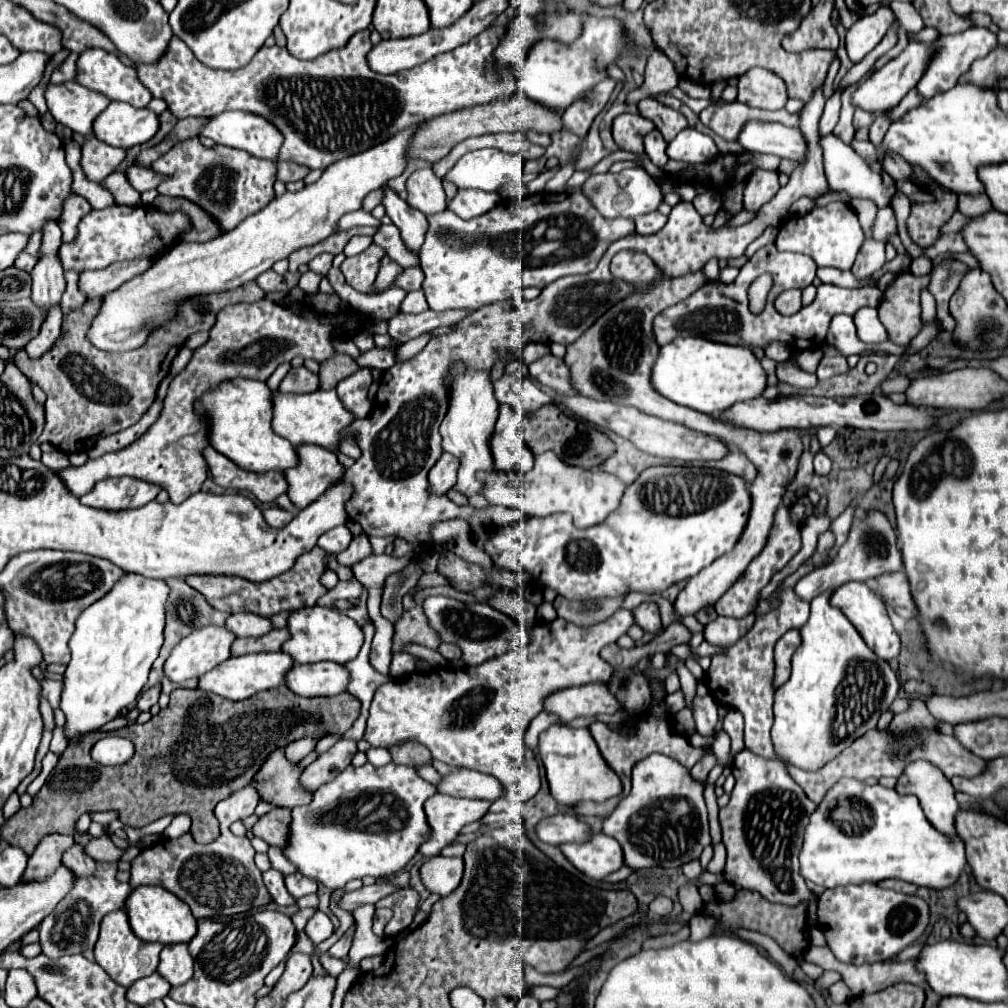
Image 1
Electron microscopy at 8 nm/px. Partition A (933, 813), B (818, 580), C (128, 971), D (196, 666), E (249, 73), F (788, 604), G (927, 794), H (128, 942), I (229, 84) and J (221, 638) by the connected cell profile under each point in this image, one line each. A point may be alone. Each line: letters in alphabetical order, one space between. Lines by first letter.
A G
B
C H
D J
E I
F

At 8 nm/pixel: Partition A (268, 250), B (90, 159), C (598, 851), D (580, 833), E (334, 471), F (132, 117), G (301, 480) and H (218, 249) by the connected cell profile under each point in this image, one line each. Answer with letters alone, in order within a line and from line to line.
A H
B
C
D
E G
F

